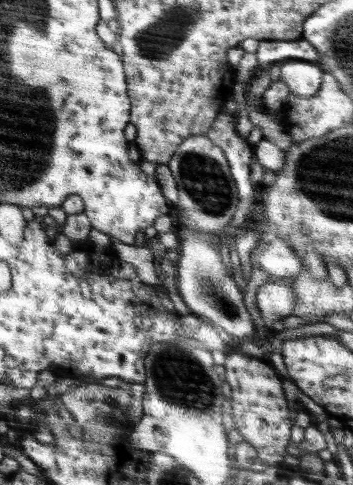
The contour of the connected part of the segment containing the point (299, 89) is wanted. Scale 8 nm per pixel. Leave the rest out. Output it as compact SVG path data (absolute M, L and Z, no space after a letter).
M288 61L280 63L280 80L288 84L290 93L300 97L312 97L322 85L324 70L318 64L308 61Z

